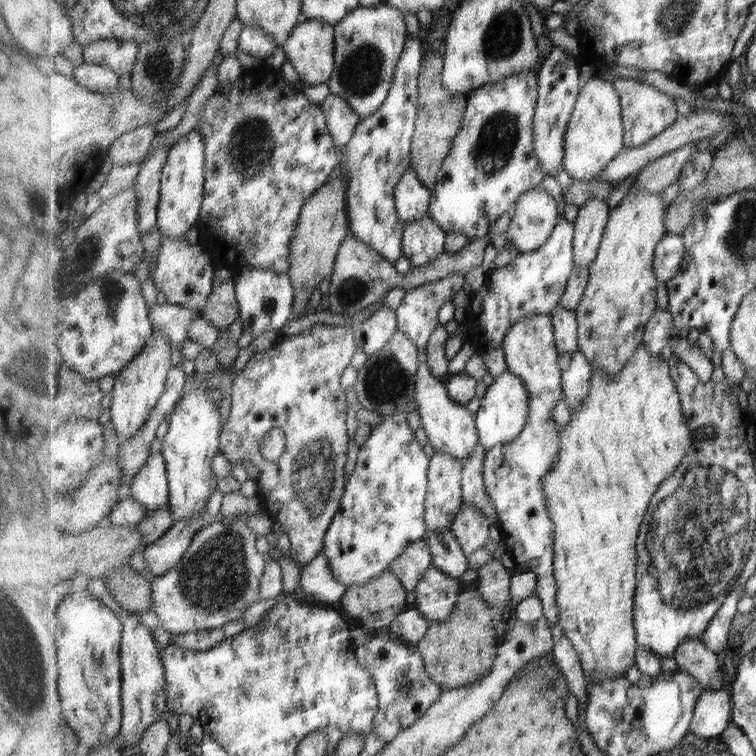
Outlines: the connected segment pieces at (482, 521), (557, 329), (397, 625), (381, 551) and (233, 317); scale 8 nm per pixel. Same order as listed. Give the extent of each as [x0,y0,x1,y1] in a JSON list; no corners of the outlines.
[[451,505,491,556],[551,304,578,356],[390,606,429,645],[322,412,430,588],[202,278,241,330]]

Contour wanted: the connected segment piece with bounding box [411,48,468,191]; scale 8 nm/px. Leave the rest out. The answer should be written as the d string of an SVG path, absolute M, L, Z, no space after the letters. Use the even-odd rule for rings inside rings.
M435 48L427 52L418 78L420 111L416 120L416 133L412 145L412 168L417 173L417 178L431 191L438 184L438 177L442 164L450 156L456 136L462 132L468 96L456 94L453 96L442 83L444 69L444 55L440 55Z

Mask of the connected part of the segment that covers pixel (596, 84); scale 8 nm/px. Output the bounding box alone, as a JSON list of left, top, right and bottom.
[565,72,627,182]

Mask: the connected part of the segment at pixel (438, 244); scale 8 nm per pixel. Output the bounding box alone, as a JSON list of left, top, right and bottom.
[403,212,447,268]

